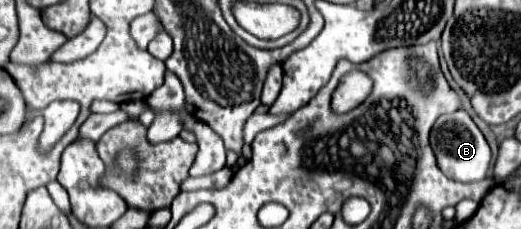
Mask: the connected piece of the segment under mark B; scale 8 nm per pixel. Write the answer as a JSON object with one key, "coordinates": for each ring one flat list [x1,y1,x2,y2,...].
{"coordinates":[[457,110,437,118,431,130,431,148,437,156,439,168,449,178,459,182,481,182,487,178,489,164,491,164,491,148,465,110]]}

